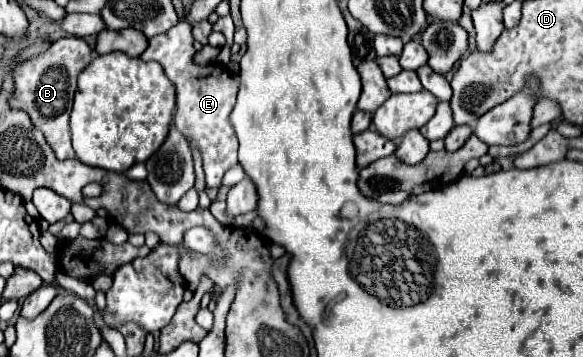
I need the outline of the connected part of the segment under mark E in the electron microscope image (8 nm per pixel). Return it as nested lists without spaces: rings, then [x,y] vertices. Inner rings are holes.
[[[178,22],[164,34],[158,34],[148,40],[148,48],[140,56],[142,60],[156,60],[164,66],[166,76],[176,84],[178,90],[178,110],[174,116],[174,126],[194,142],[202,154],[206,186],[220,188],[224,172],[236,162],[238,140],[228,122],[228,116],[236,104],[238,94],[238,78],[222,64],[212,62],[206,66],[198,66],[194,62],[194,38],[188,22]]]

